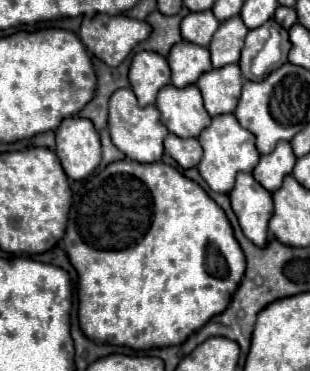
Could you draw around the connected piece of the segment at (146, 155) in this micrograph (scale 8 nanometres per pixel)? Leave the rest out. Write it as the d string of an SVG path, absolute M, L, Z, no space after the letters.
M121 88L111 96L109 102L109 134L113 144L131 160L141 164L159 162L163 156L163 140L167 136L167 128L161 124L159 110L155 106L141 108L133 90Z

